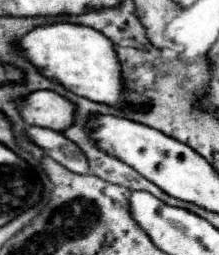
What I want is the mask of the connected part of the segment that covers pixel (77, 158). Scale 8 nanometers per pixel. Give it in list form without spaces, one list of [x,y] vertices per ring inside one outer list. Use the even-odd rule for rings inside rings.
[[[31,126],[31,128],[25,130],[25,138],[35,142],[39,148],[43,148],[43,152],[47,156],[51,156],[55,162],[69,168],[71,172],[77,172],[77,174],[87,174],[89,172],[87,160],[81,154],[81,150],[71,140],[67,140],[61,132]]]

